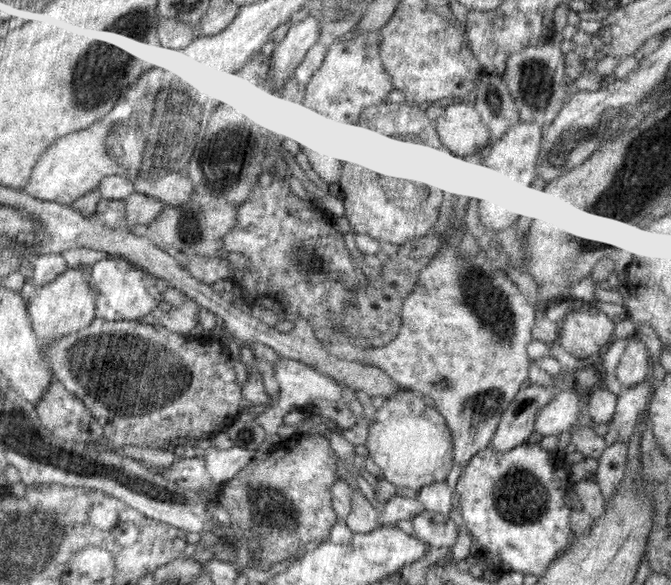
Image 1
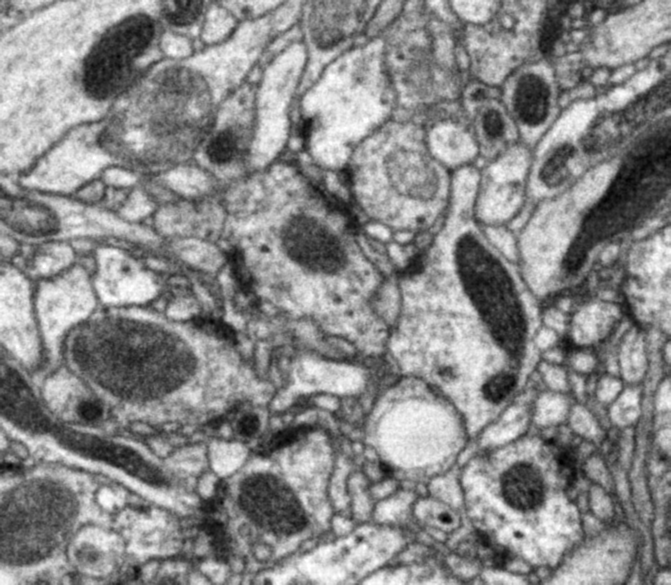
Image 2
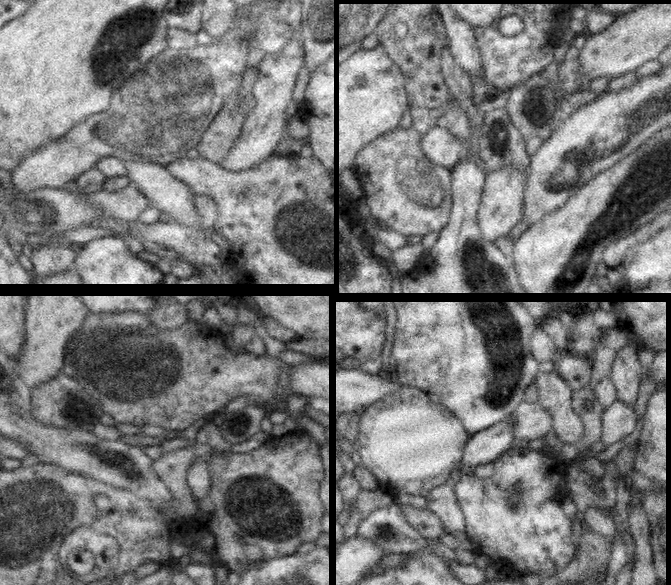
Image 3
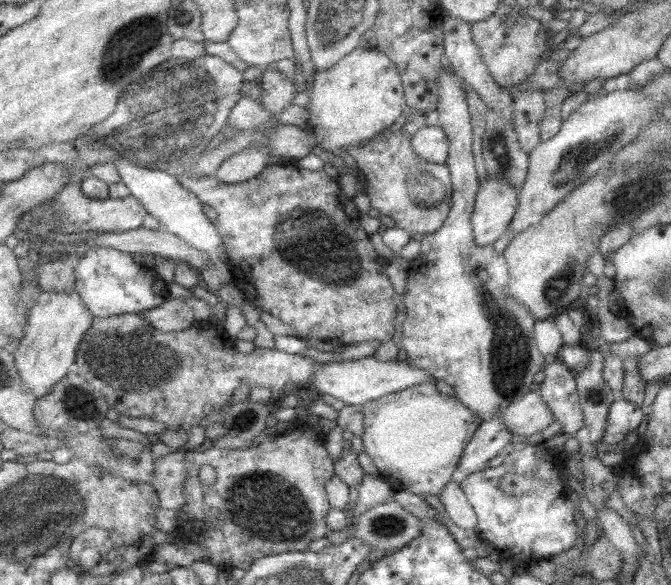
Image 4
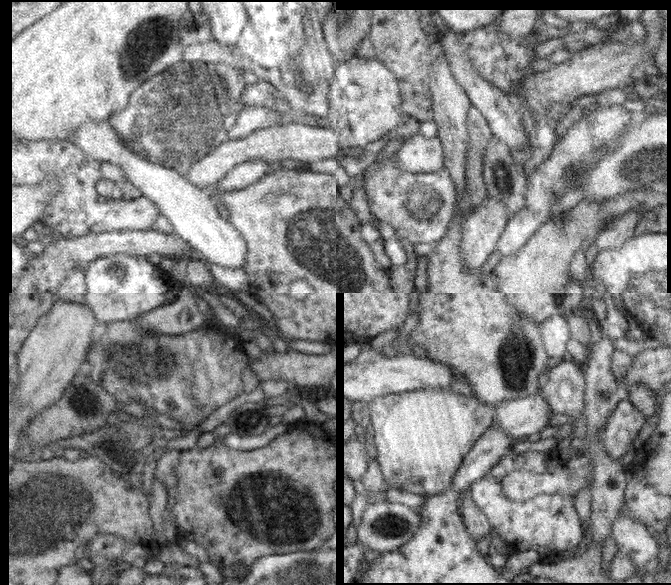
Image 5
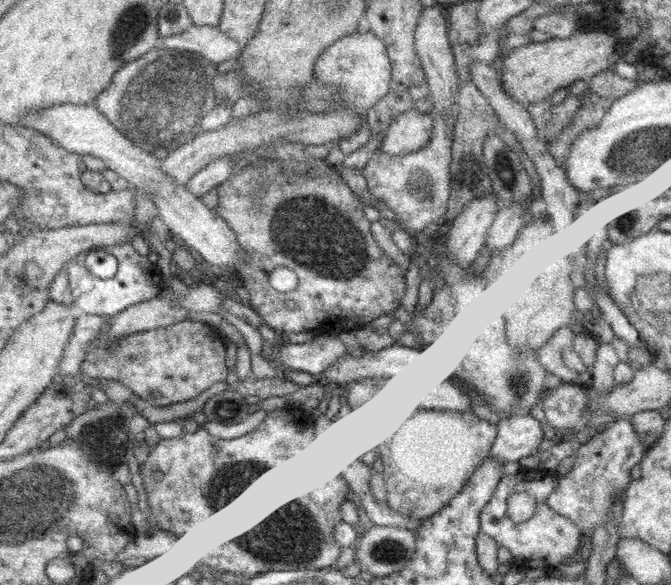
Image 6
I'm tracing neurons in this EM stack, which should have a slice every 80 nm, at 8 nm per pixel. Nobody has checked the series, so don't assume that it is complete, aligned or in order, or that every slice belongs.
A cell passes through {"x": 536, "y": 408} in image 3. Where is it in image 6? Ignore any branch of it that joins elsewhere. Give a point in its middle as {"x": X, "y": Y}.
{"x": 518, "y": 437}

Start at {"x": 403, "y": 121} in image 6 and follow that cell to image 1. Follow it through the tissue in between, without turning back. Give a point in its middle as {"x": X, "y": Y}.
{"x": 461, "y": 129}

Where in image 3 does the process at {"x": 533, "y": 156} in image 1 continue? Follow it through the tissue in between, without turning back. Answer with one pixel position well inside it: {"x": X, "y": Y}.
{"x": 501, "y": 205}

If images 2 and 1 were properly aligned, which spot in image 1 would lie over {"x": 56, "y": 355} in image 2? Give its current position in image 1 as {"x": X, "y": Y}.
{"x": 51, "y": 371}

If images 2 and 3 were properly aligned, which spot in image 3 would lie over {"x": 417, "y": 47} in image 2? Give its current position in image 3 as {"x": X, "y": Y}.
{"x": 420, "y": 50}

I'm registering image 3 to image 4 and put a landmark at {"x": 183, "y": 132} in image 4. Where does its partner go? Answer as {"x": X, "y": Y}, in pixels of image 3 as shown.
{"x": 181, "y": 123}

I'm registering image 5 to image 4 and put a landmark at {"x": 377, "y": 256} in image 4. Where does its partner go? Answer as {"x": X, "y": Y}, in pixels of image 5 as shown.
{"x": 373, "y": 265}

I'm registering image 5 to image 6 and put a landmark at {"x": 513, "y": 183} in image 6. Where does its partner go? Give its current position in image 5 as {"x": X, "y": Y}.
{"x": 516, "y": 202}

